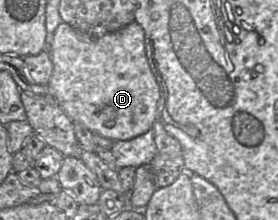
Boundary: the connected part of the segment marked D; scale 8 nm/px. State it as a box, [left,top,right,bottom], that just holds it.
[47,20,160,141]

